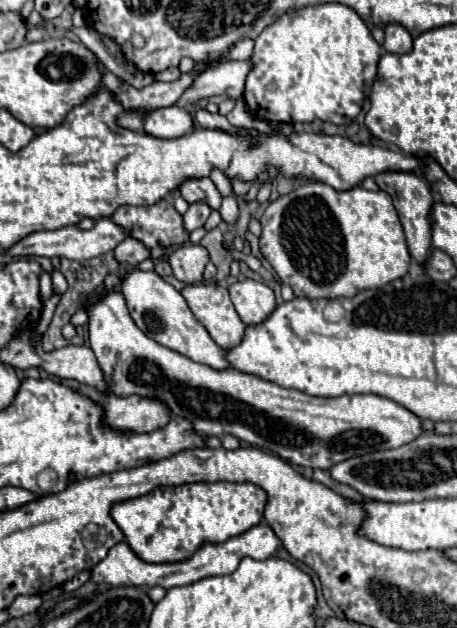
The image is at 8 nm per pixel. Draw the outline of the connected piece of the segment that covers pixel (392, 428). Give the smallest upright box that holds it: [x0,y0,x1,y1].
[88,294,422,470]

